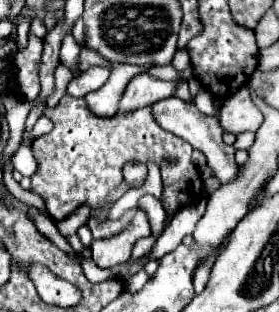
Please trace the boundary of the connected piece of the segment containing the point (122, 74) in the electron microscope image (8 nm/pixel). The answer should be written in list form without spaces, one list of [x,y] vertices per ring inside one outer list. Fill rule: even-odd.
[[[123,63],[123,65],[115,65],[111,69],[111,77],[107,79],[107,83],[97,89],[97,91],[91,91],[89,95],[85,95],[85,101],[91,109],[91,113],[95,113],[97,117],[113,117],[117,111],[119,111],[119,101],[129,85],[129,81],[145,71],[149,71],[153,67],[151,65],[129,65],[129,63]]]

